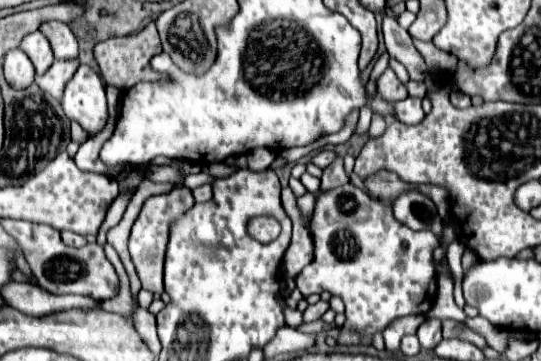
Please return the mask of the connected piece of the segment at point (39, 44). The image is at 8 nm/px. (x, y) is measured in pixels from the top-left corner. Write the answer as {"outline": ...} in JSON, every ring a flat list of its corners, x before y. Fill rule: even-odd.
{"outline":[[34,31,34,33,26,35,22,39,22,43,20,43,20,49,32,59,36,75,44,75,44,71,54,63,54,55,52,55,50,43,40,31]]}

